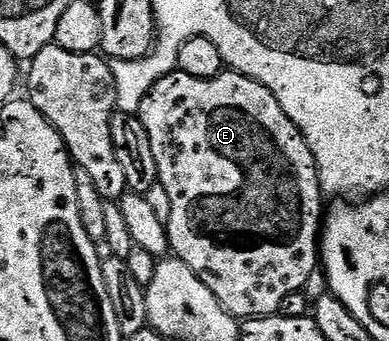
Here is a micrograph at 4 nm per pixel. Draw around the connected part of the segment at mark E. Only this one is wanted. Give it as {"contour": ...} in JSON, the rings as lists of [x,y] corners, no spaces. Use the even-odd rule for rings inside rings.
{"contour":[[[177,71],[169,73],[160,83],[153,85],[136,116],[144,123],[144,131],[152,139],[152,155],[156,159],[158,168],[158,184],[168,191],[168,199],[174,204],[172,219],[168,219],[166,230],[170,240],[170,253],[177,260],[187,265],[194,274],[216,295],[216,299],[222,304],[235,319],[249,319],[252,317],[272,317],[281,310],[284,299],[293,293],[301,293],[310,284],[311,275],[320,265],[320,230],[324,224],[324,194],[322,185],[318,182],[318,168],[316,159],[304,139],[304,135],[284,115],[284,107],[276,103],[276,95],[268,91],[260,83],[252,78],[245,77],[243,73],[223,71],[212,79],[192,79],[192,75],[184,75]]]}

